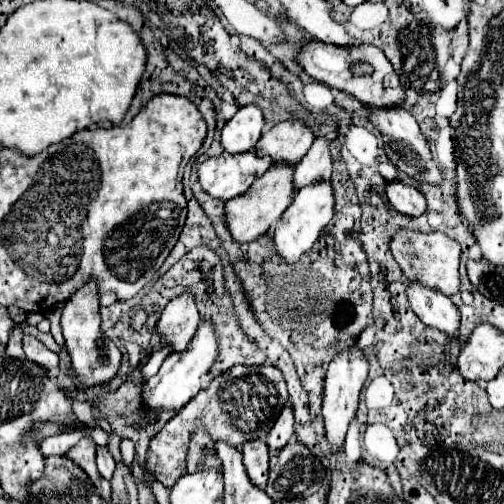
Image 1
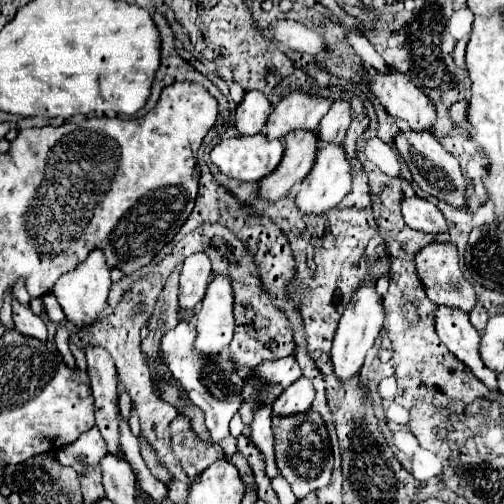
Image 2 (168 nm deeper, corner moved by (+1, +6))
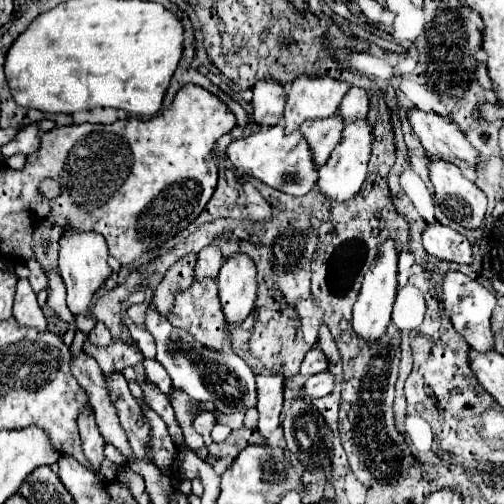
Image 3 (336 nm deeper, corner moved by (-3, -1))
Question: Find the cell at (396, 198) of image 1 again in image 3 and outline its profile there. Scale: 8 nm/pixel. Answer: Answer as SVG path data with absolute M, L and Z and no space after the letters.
M427 225L423 233L423 247L429 255L441 259L441 261L455 261L471 265L471 245L459 231L453 231L447 225Z

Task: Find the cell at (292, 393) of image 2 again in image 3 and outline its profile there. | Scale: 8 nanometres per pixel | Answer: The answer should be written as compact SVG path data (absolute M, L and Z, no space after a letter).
M321 371L321 373L317 373L317 375L311 375L311 377L305 381L305 385L303 385L303 389L301 389L301 397L303 397L305 401L317 399L317 397L325 397L325 395L329 395L329 393L333 391L333 387L335 387L335 377L333 377L333 373L331 373L331 371Z

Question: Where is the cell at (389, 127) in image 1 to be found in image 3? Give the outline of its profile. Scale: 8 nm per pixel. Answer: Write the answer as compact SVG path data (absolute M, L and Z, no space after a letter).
M431 159L429 171L435 185L435 201L441 211L465 229L479 229L487 213L485 193L459 167L441 159Z

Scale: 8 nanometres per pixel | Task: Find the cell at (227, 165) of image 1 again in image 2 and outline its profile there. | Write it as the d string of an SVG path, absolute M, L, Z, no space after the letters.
M265 134L221 140L211 150L211 162L221 174L239 182L257 182L271 174L283 156L281 140L267 140Z

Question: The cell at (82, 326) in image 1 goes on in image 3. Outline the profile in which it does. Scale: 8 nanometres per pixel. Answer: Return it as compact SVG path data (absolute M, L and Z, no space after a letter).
M67 227L59 239L59 273L67 287L67 307L73 315L85 315L89 311L89 303L101 283L111 275L111 267L107 263L107 243L101 235L93 231L77 231Z

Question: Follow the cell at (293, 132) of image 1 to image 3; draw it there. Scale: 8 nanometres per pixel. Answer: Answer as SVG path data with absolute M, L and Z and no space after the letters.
M297 77L287 89L285 131L291 133L307 119L323 119L337 111L349 83L325 77Z

